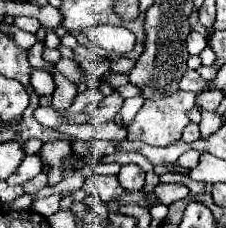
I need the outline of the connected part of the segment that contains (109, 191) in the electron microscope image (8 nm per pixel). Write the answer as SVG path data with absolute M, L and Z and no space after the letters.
M94 174L85 179L82 189L87 195L98 196L104 203L120 198L122 194L127 192L120 186L116 175Z

